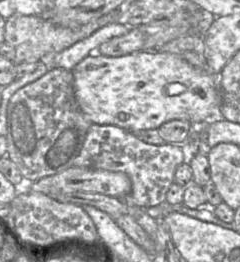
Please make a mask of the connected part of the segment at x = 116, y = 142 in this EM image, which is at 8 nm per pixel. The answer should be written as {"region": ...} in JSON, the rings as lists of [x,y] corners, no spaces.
{"region":[[[92,124],[86,134],[82,149],[73,167],[124,172],[130,177],[132,189],[123,198],[128,206],[153,207],[166,200],[166,194],[174,182],[177,167],[184,161],[181,147],[171,143],[152,145],[135,137],[130,131],[115,125]]]}

